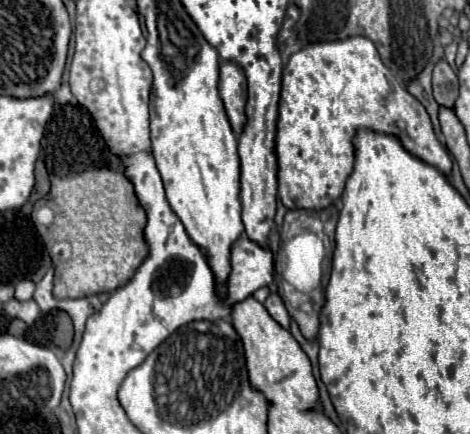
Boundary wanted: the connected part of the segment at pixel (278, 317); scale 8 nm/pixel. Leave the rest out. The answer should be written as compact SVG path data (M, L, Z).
M273 292L273 294L265 300L263 306L267 308L269 316L271 316L279 326L283 326L285 330L289 330L289 314L287 314L287 310L285 310L281 298L277 296L277 292Z

